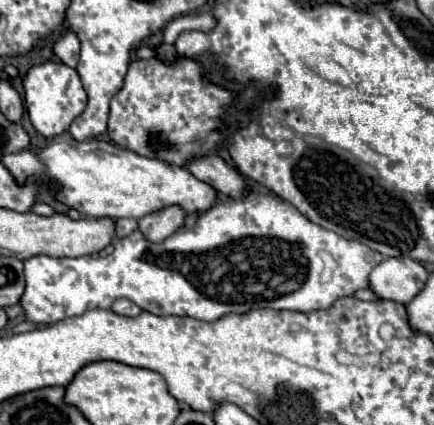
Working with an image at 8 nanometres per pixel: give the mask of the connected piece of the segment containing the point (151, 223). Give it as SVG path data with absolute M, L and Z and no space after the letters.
M178 205L160 209L156 213L150 213L140 219L140 231L150 239L150 241L164 241L172 233L176 233L184 225L184 209Z

